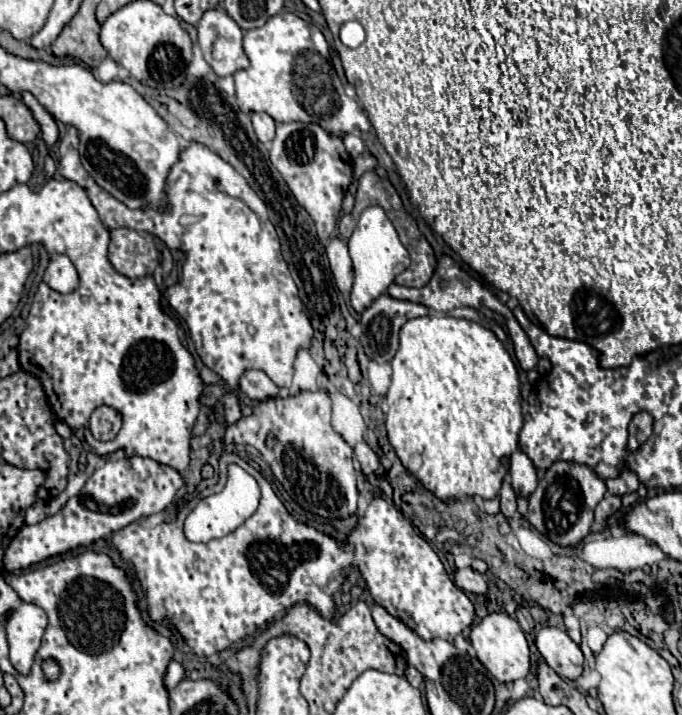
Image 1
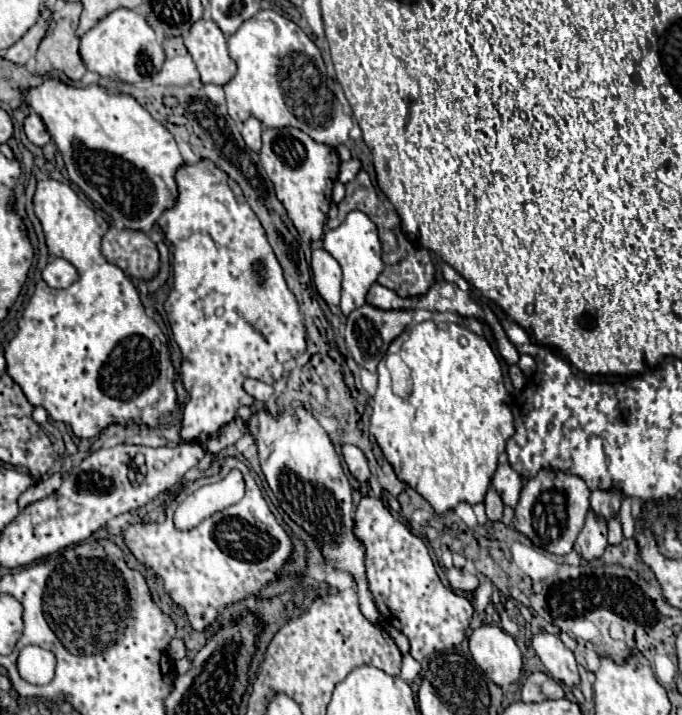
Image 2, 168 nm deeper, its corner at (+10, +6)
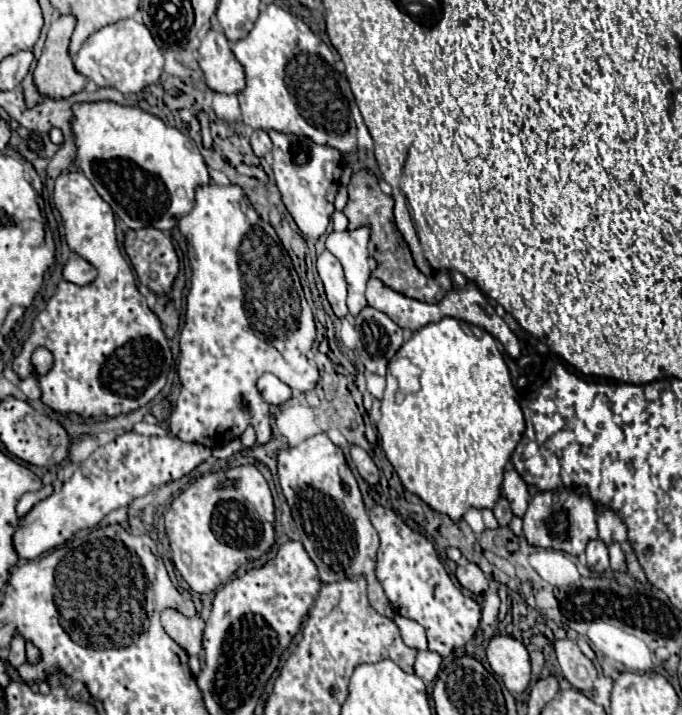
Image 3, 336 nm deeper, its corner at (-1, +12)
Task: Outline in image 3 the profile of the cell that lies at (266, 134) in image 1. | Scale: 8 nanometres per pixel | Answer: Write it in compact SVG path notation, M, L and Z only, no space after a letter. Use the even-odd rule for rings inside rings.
M254 130L250 136L250 144L252 144L256 156L266 156L272 150L272 140L266 130Z

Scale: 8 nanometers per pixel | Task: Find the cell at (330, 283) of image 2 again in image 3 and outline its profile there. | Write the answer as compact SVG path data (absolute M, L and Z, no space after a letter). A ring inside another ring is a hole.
M324 250L318 256L316 268L318 268L318 276L324 284L324 290L326 290L326 296L328 296L328 302L330 302L334 314L338 318L344 318L348 314L348 308L346 308L348 284L344 280L344 268L340 268L340 260L336 260L336 256L332 256L332 252Z

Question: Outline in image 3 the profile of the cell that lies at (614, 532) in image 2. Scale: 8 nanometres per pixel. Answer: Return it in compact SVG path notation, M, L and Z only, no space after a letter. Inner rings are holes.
M610 544L610 566L612 570L626 570L626 558L622 552L622 544Z

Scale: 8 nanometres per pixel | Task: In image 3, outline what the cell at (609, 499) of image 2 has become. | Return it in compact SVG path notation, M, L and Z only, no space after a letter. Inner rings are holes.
M598 506L598 536L610 544L614 540L626 542L628 540L628 528L624 520L620 520L618 512L612 512L612 508Z

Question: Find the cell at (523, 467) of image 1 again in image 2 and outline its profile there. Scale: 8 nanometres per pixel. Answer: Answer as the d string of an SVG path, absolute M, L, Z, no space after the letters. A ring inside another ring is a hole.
M501 464L491 480L491 486L497 490L497 494L501 496L505 506L515 508L517 500L519 500L519 492L521 492L521 476L509 466L509 464Z

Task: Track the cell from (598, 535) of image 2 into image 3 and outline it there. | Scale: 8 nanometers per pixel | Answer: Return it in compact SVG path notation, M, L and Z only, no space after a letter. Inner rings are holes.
M590 540L586 548L586 564L588 568L596 568L596 572L604 572L610 566L608 546L604 540Z

